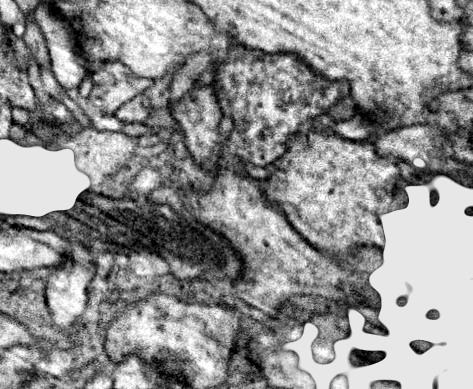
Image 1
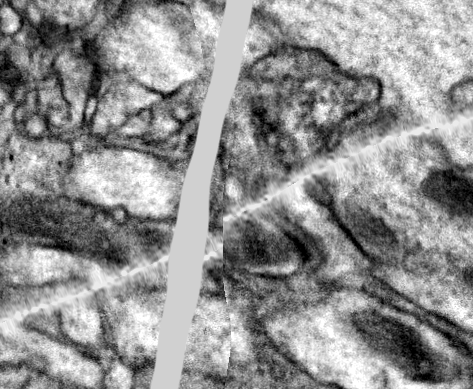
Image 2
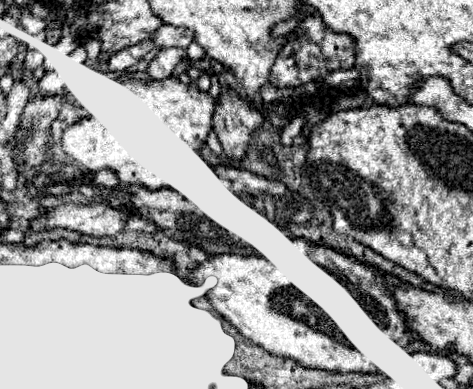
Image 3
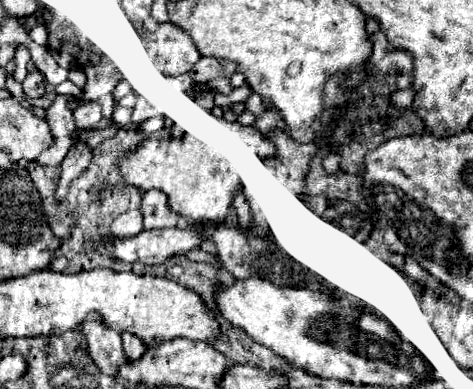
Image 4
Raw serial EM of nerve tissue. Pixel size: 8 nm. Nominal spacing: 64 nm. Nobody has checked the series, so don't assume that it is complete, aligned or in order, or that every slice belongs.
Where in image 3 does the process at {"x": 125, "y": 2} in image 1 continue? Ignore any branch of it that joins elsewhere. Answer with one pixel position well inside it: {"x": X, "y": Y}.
{"x": 231, "y": 3}

